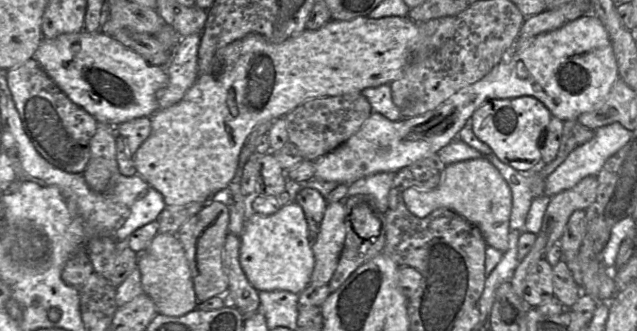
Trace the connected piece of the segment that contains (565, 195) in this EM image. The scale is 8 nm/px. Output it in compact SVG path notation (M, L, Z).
M587 176L571 189L562 191L551 197L536 242L528 255L517 266L511 280L512 287L517 295L523 297L524 282L529 270L537 261L546 256L547 252L553 245L559 243L571 214L576 210L586 210L595 201L597 187L597 176Z

